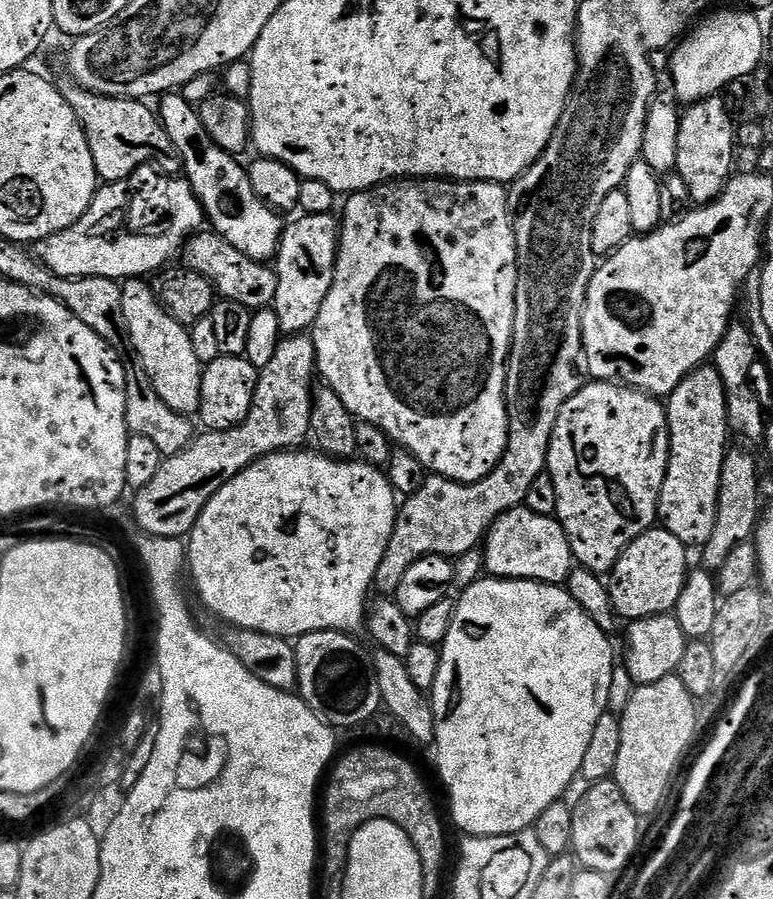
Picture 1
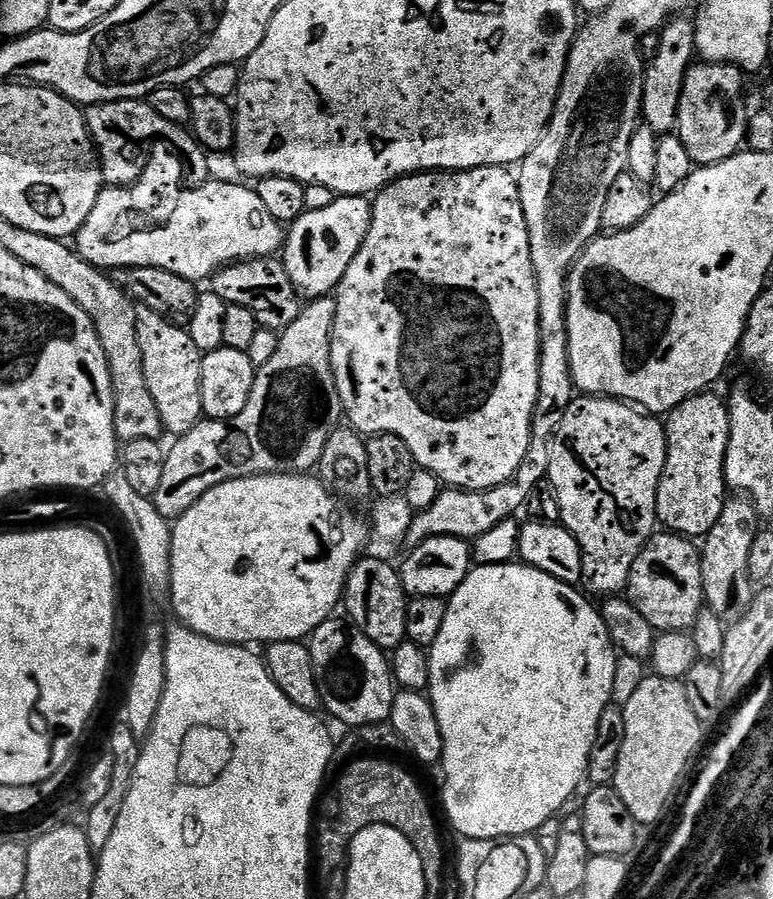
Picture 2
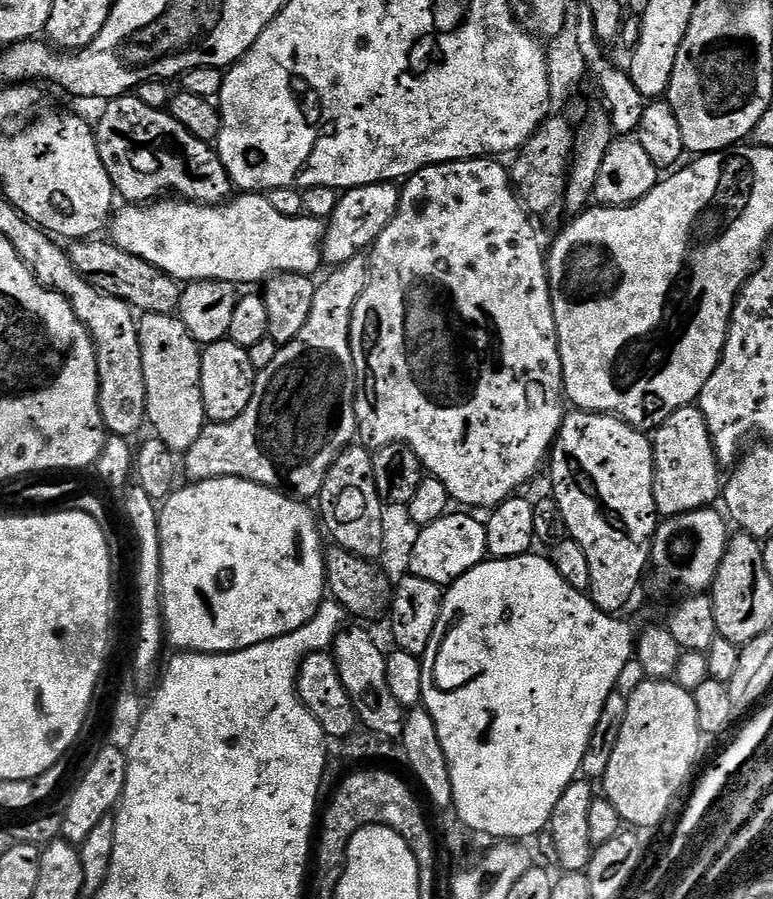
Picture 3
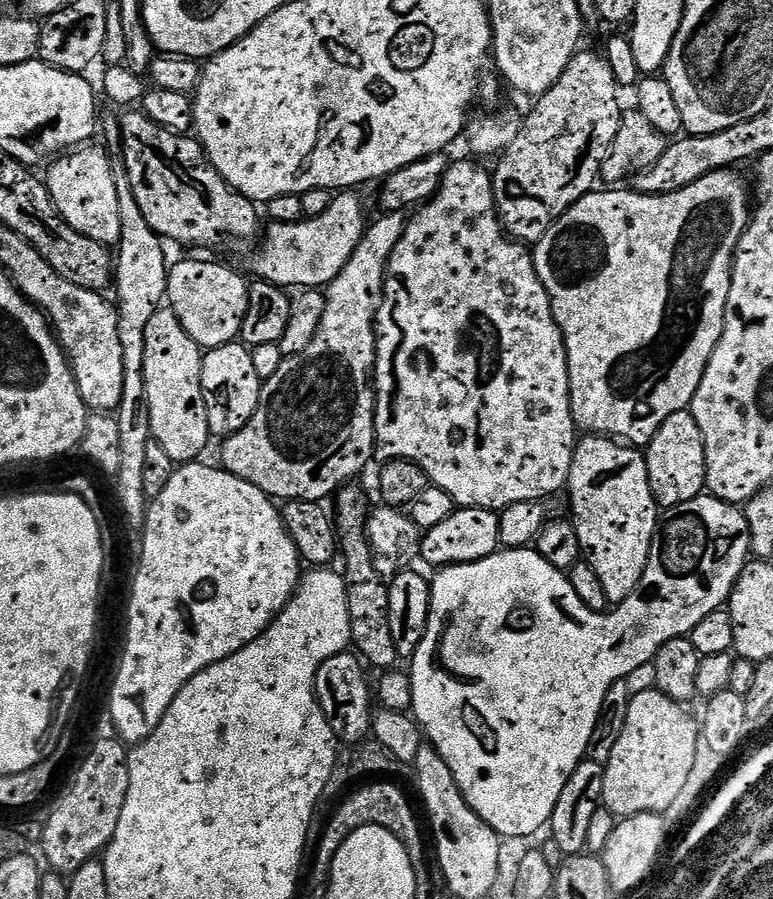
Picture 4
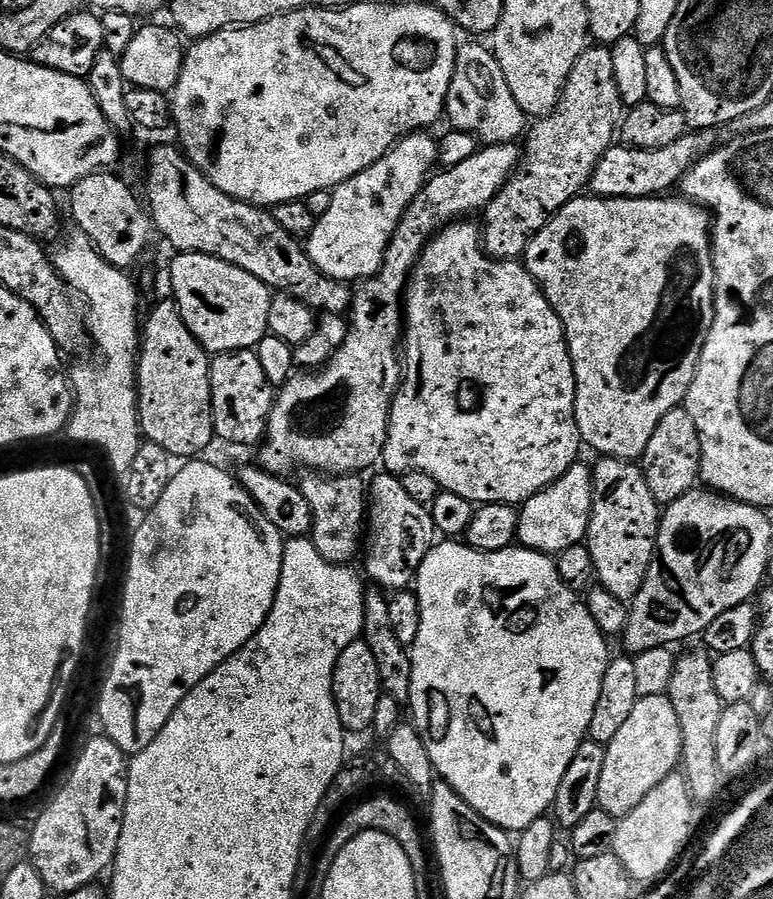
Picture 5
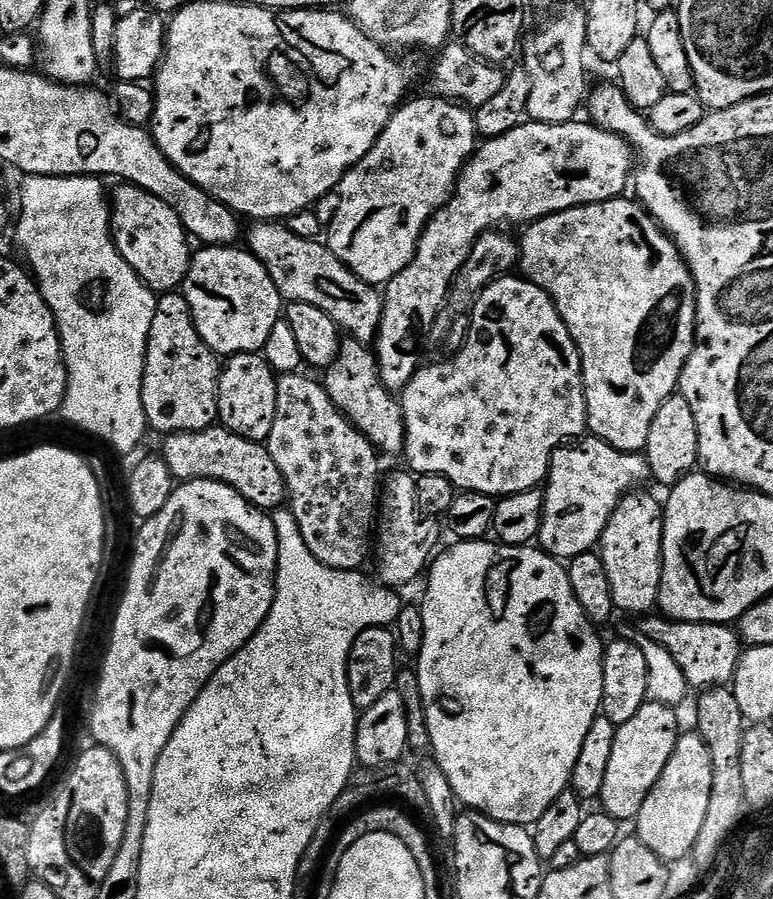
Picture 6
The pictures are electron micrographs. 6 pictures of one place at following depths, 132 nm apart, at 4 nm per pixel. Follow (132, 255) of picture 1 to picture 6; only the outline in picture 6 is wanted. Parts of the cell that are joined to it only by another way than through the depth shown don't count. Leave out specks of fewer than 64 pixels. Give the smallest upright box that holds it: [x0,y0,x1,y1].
[326,94,478,286]

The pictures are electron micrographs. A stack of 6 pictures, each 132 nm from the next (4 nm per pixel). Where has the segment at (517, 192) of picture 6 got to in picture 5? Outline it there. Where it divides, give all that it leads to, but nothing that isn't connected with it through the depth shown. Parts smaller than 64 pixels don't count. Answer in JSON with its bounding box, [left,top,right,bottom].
[259,130,717,477]

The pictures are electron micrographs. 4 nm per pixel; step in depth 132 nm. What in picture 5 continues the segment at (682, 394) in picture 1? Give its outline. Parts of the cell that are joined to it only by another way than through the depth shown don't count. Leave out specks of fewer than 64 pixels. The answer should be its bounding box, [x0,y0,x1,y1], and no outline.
[642,406,700,506]

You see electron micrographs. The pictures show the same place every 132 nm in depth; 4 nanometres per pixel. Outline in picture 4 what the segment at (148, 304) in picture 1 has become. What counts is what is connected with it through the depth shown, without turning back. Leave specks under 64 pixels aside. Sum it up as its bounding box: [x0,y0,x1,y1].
[144,308,212,466]

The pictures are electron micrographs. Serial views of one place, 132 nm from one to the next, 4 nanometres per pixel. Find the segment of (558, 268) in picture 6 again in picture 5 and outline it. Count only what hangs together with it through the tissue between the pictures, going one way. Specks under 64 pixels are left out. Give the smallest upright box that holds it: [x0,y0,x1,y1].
[522,194,716,461]

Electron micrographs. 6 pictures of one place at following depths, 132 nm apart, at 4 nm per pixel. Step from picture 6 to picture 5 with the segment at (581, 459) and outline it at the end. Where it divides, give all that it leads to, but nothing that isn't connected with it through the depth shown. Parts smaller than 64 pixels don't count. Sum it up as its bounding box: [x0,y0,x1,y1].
[516,462,592,554]

